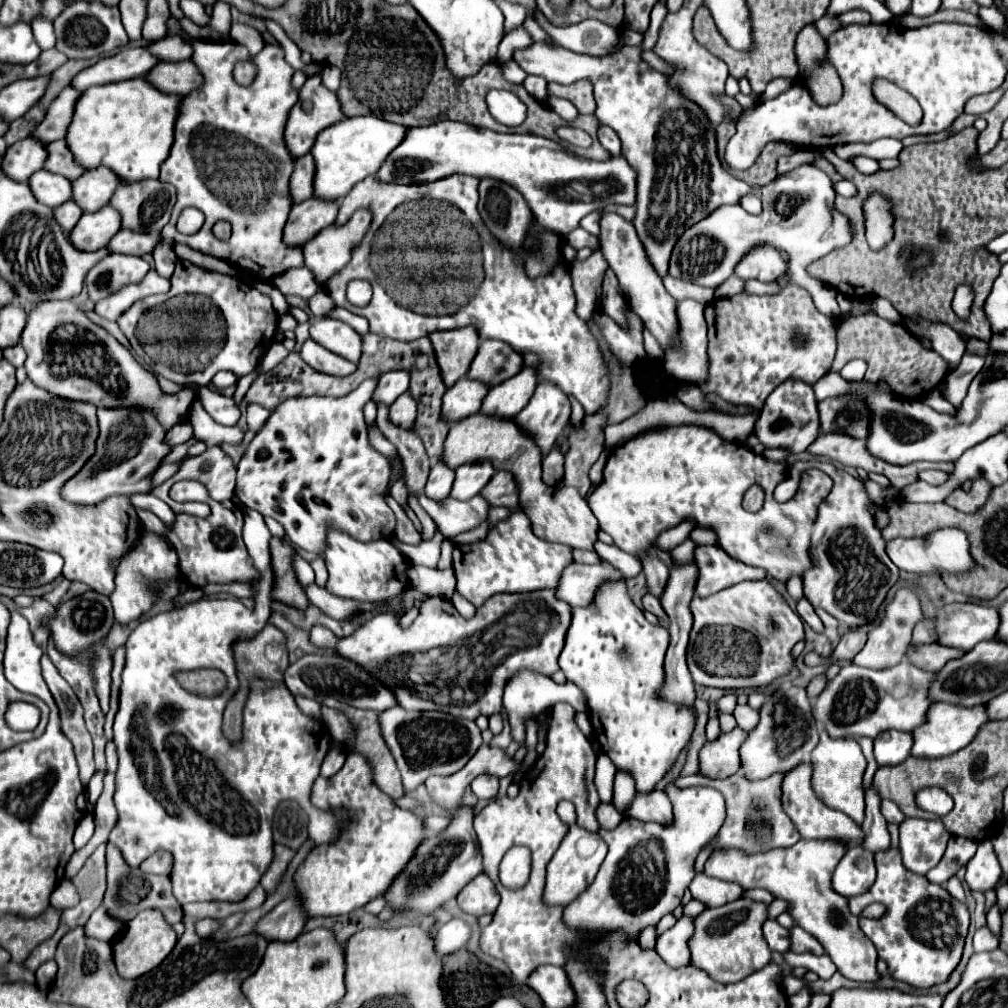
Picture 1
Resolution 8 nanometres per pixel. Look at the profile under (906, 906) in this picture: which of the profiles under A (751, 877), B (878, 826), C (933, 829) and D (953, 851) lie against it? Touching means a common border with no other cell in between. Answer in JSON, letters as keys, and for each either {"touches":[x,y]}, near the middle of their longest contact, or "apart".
{"A":{"touches":[861,929]},"B":{"touches":[882,850]},"C":{"touches":[904,864]},"D":{"touches":[932,881]}}

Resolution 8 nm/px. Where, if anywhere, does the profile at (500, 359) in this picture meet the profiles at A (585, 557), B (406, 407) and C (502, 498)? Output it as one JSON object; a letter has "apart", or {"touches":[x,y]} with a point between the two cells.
{"A":"apart","B":"apart","C":"apart"}

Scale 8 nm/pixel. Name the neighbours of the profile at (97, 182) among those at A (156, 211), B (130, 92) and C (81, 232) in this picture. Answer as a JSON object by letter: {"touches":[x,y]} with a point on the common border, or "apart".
{"A":{"touches":[112,194]},"B":{"touches":[108,169]},"C":{"touches":[96,211]}}

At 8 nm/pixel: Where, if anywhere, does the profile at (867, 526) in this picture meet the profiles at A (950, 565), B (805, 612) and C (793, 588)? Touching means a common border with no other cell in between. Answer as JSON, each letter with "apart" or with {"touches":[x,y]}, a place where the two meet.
{"A":{"touches":[891,559]},"B":{"touches":[809,602]},"C":{"touches":[802,586]}}

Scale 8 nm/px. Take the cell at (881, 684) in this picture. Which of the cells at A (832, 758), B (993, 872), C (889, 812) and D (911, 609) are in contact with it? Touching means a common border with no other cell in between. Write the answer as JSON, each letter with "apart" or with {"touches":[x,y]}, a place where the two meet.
{"A":{"touches":[837,738]},"B":"apart","C":"apart","D":{"touches":[878,668]}}

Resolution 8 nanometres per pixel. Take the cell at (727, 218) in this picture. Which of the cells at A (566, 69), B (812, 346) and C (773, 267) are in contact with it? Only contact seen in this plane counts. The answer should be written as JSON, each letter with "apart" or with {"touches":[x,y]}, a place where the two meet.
{"A":{"touches":[693,225]},"B":{"touches":[811,300]},"C":{"touches":[751,248]}}

